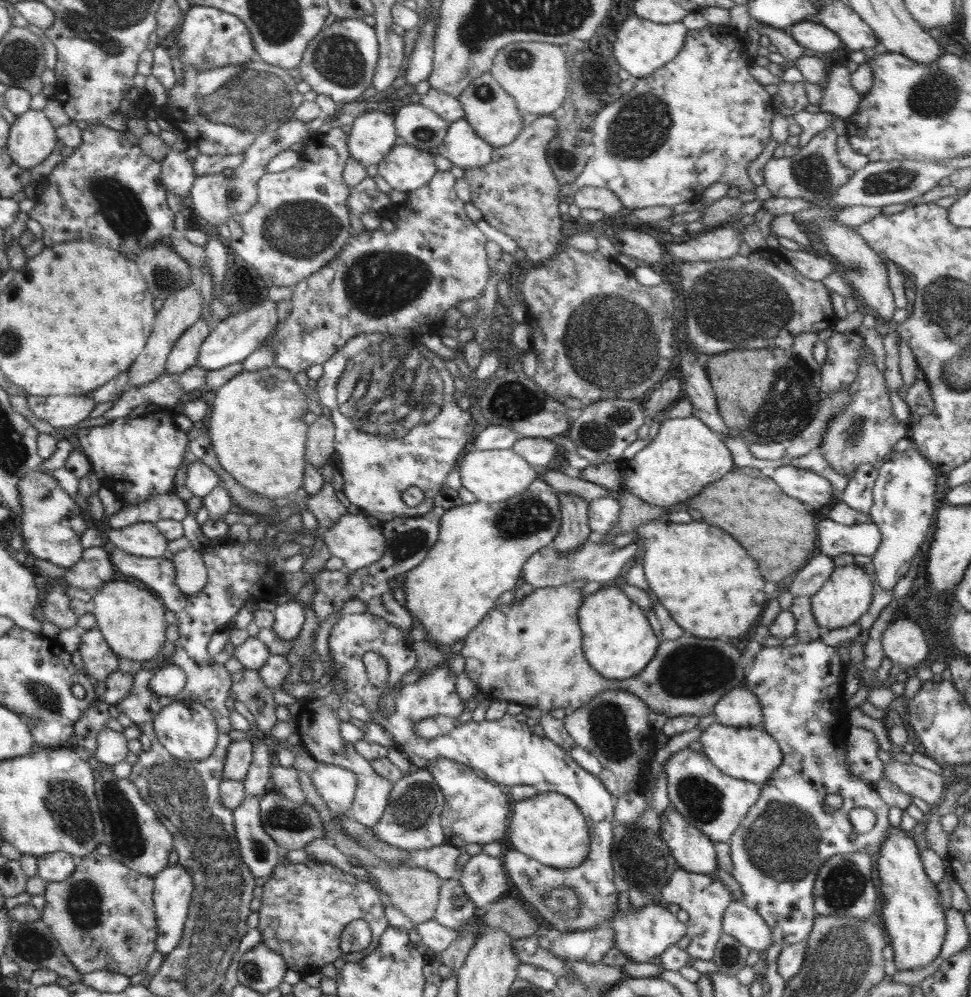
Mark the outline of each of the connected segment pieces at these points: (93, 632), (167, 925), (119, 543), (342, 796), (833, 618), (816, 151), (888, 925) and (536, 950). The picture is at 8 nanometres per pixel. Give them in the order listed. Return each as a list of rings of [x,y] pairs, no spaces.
[[[97,628],[81,631],[81,641],[78,652],[82,655],[86,674],[95,683],[106,681],[108,674],[118,670],[118,657]]]
[[[168,864],[154,880],[154,913],[157,924],[156,950],[165,957],[183,938],[183,928],[188,919],[190,902],[194,890],[194,882],[189,870],[180,864]]]
[[[138,522],[124,528],[111,529],[108,540],[110,547],[150,558],[162,556],[168,548],[167,538],[152,523]]]
[[[318,763],[310,778],[333,814],[346,814],[354,800],[356,775],[341,766]]]
[[[854,565],[838,566],[826,579],[822,588],[810,597],[811,611],[813,612],[816,624],[819,627],[846,628],[868,612],[873,599],[873,580],[869,575],[868,568]]]
[[[822,130],[790,157],[772,157],[764,167],[764,185],[772,197],[788,196],[813,202],[817,208],[834,208],[831,196],[844,185],[855,172],[840,163],[836,152],[836,134]]]
[[[891,826],[888,829],[886,841],[878,851],[878,871],[880,877],[880,894],[882,894],[882,915],[879,919],[887,937],[888,944],[894,950],[894,964],[898,970],[916,970],[926,968],[932,964],[940,954],[945,934],[945,911],[942,907],[937,886],[926,875],[924,866],[918,853],[915,841],[908,836],[906,831]]]
[[[536,935],[526,938],[513,938],[511,945],[518,960],[524,964],[550,971],[558,979],[571,972],[571,968],[562,959],[554,956],[550,950],[540,947]]]

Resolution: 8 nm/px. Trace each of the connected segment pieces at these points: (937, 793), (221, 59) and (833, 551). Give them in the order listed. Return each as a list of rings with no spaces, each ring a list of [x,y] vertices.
[[[895,760],[892,763],[884,763],[884,766],[882,777],[898,785],[907,795],[921,798],[924,802],[927,802],[935,808],[943,800],[945,779],[941,774],[937,774],[932,770],[928,770],[912,762],[907,764]]]
[[[191,6],[185,13],[182,24],[177,28],[178,36],[174,45],[169,48],[172,58],[176,56],[178,46],[184,46],[184,52],[180,57],[181,62],[186,65],[194,65],[197,69],[210,70],[226,65],[243,65],[254,58],[257,58],[252,37],[248,28],[242,20],[226,11],[218,10],[209,6]]]
[[[826,518],[817,519],[817,552],[834,558],[839,554],[863,554],[872,557],[881,541],[874,522],[848,526]]]

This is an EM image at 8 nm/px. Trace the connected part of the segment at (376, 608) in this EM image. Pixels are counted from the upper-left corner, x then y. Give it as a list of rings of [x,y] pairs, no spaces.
[[[444,486],[434,498],[434,508],[431,512],[418,517],[400,517],[393,522],[381,522],[379,529],[384,535],[386,545],[382,558],[377,560],[377,562],[373,562],[370,566],[365,566],[364,570],[358,569],[348,572],[348,575],[350,573],[351,598],[363,602],[367,612],[394,625],[403,634],[403,645],[408,648],[413,643],[413,639],[418,637],[418,634],[413,629],[412,614],[401,603],[400,598],[392,593],[392,588],[389,587],[388,581],[391,578],[395,578],[397,574],[408,572],[424,560],[430,547],[434,546],[434,543],[437,541],[437,535],[439,534],[438,521],[443,516],[443,513],[462,504],[463,501],[460,499],[458,491]]]

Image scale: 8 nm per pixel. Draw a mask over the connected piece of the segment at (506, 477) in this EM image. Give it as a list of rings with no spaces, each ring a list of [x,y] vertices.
[[[511,449],[470,452],[459,462],[459,475],[462,486],[474,494],[477,502],[487,504],[513,498],[524,492],[534,479],[539,478],[538,469]]]

